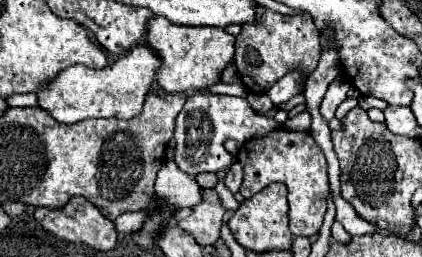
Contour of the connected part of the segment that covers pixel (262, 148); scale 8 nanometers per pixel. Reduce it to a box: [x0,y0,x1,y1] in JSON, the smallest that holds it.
[238,128,330,236]

